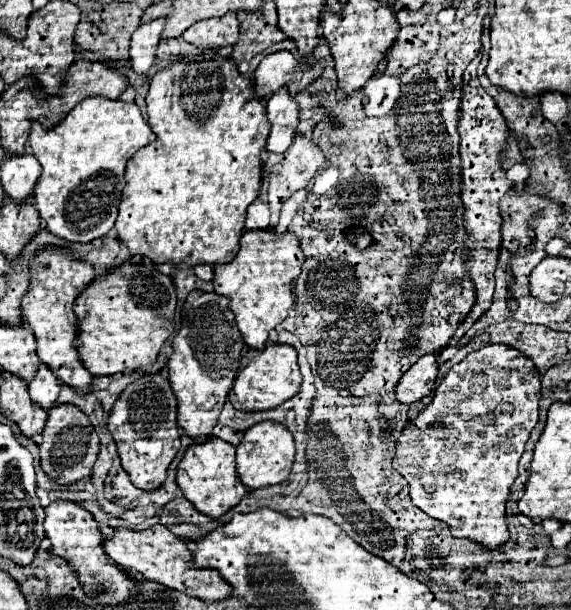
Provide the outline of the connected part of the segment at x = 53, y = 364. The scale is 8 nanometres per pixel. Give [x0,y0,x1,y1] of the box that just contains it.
[23,248,95,392]

